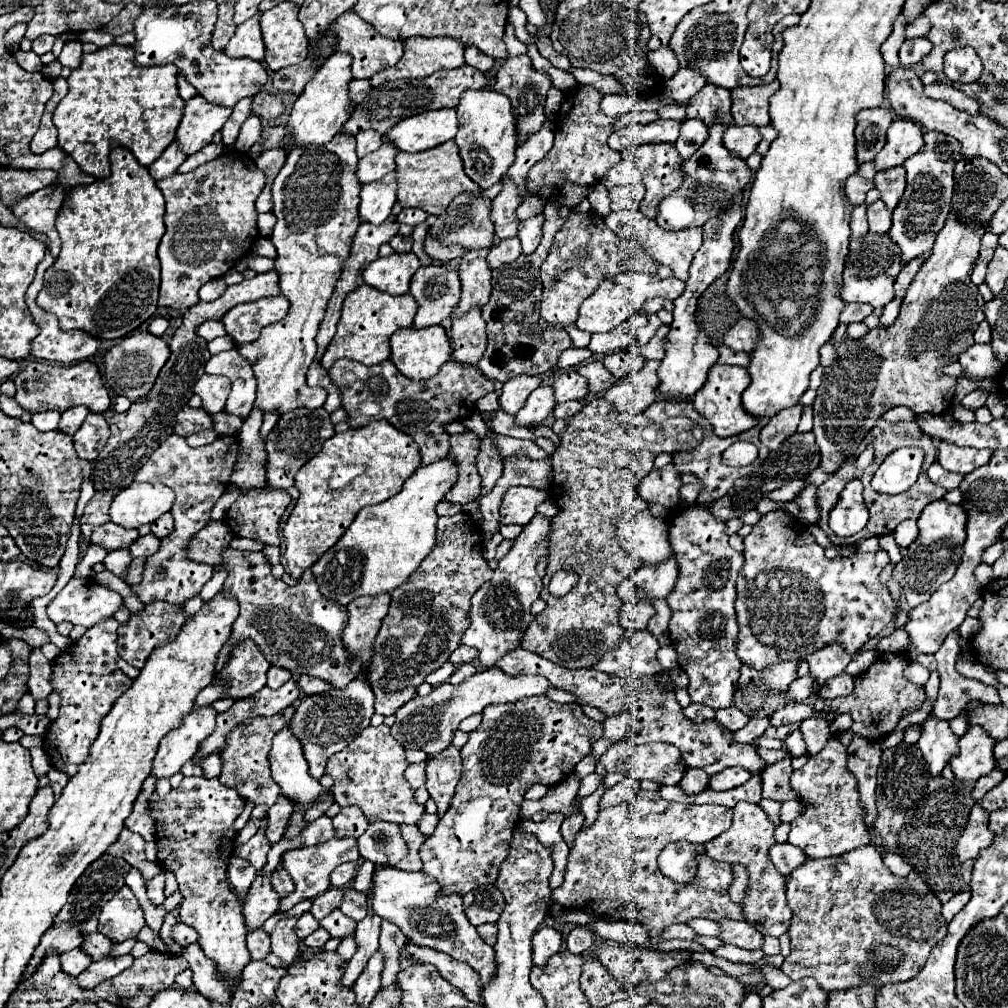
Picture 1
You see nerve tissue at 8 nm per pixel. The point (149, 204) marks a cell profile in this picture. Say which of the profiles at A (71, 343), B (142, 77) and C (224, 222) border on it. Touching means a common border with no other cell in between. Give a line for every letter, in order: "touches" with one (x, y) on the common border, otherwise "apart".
A: touches (58, 322)
B: touches (110, 160)
C: touches (159, 242)

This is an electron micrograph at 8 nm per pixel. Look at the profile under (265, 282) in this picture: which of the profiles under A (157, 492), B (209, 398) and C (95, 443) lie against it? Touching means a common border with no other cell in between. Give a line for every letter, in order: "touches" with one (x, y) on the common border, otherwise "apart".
A: touches (124, 488)
B: touches (196, 382)
C: touches (105, 443)

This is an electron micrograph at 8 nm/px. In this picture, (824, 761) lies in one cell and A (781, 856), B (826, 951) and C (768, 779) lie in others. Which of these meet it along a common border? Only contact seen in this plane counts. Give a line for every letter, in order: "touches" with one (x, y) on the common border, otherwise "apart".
A: touches (797, 847)
B: touches (839, 855)
C: touches (792, 786)

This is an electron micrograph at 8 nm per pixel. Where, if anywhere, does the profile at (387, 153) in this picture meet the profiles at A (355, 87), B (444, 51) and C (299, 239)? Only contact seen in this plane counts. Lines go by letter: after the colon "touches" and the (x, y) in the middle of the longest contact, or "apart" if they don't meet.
A: apart
B: apart
C: touches (356, 172)

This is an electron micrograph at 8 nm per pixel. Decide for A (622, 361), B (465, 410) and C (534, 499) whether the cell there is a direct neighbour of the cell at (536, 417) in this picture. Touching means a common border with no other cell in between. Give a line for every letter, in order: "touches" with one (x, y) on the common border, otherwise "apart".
A: apart
B: apart
C: apart

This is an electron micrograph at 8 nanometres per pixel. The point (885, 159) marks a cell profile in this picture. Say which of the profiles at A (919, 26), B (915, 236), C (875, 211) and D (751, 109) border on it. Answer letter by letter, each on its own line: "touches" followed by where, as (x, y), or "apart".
A: apart
B: touches (918, 150)
C: apart
D: apart

